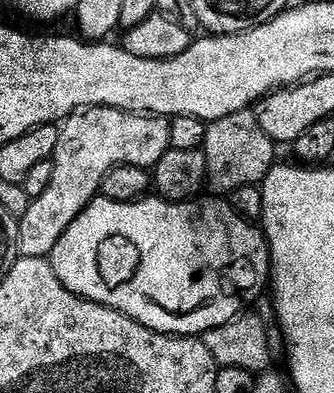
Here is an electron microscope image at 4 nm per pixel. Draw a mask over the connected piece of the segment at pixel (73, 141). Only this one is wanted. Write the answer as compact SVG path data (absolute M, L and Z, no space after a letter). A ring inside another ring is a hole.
M90 107L83 111L78 111L74 115L69 115L67 119L63 120L60 127L60 136L58 137L58 149L52 154L51 161L54 165L54 181L50 181L50 185L46 188L46 193L42 193L42 197L31 200L29 202L26 213L19 216L18 222L20 228L18 229L18 245L20 246L20 254L26 259L48 259L51 256L54 245L58 245L58 237L62 237L62 233L66 233L66 229L70 229L70 225L74 222L85 209L88 208L89 203L100 195L100 186L106 177L106 173L110 173L113 167L118 165L138 165L139 167L146 167L149 169L155 168L156 162L170 150L170 129L168 128L169 120L164 117L157 117L155 115L141 115L131 111L119 111L113 107Z

